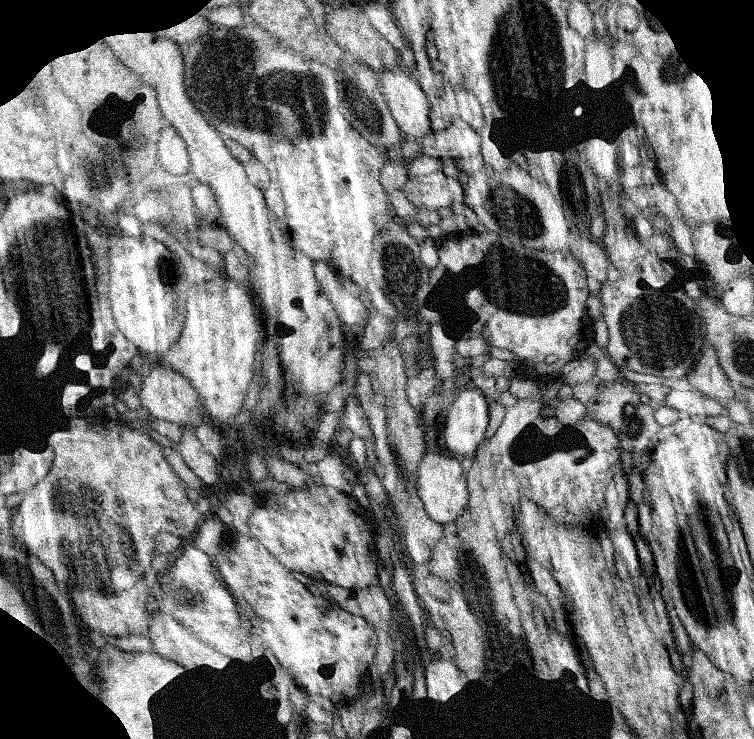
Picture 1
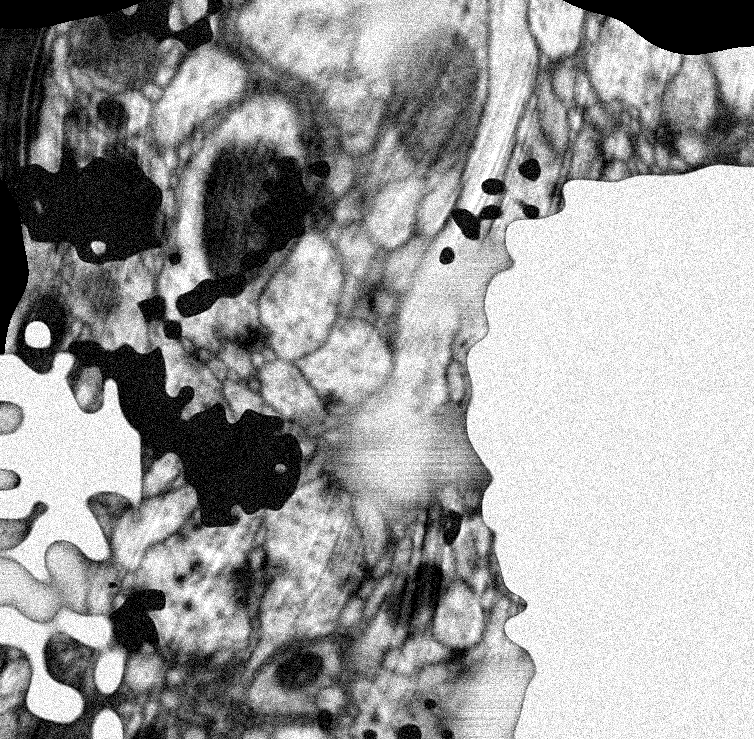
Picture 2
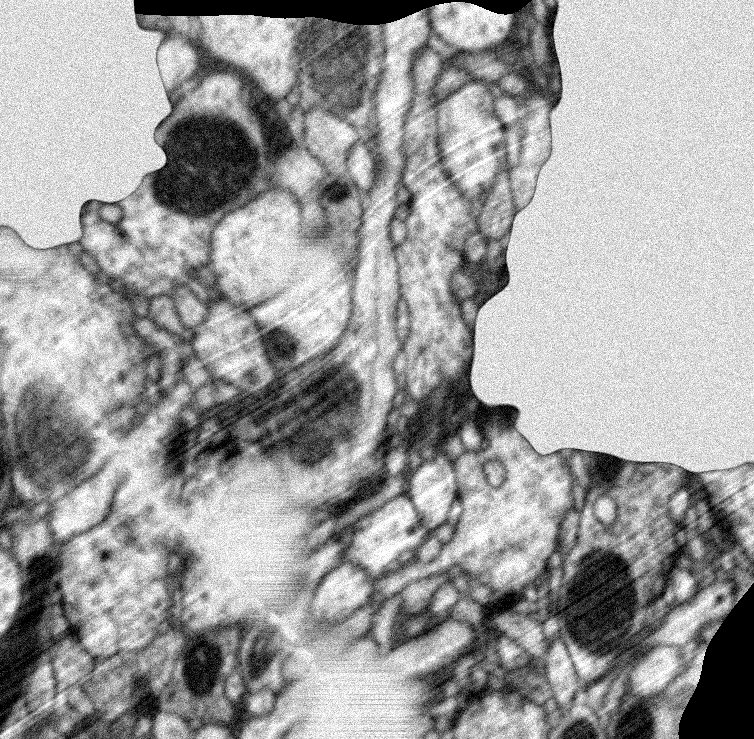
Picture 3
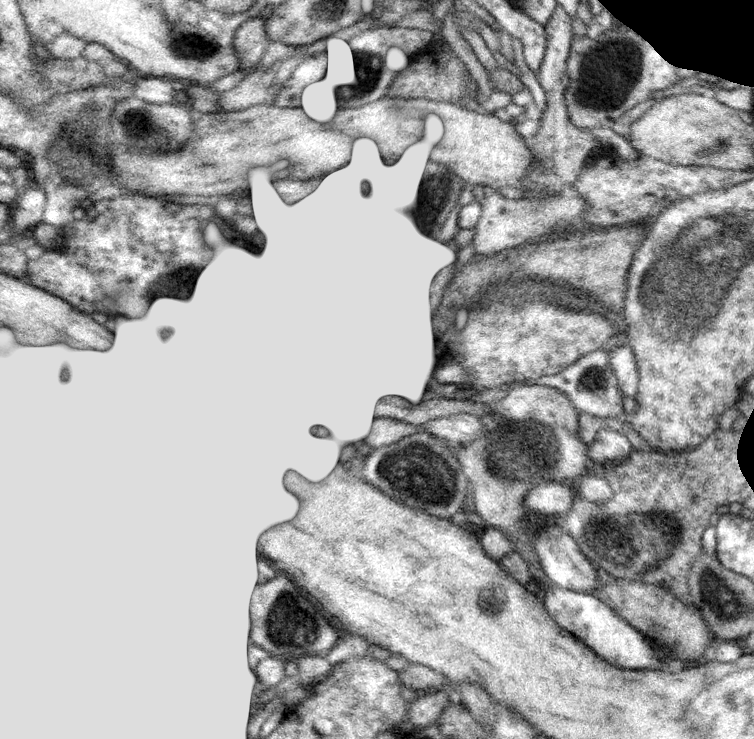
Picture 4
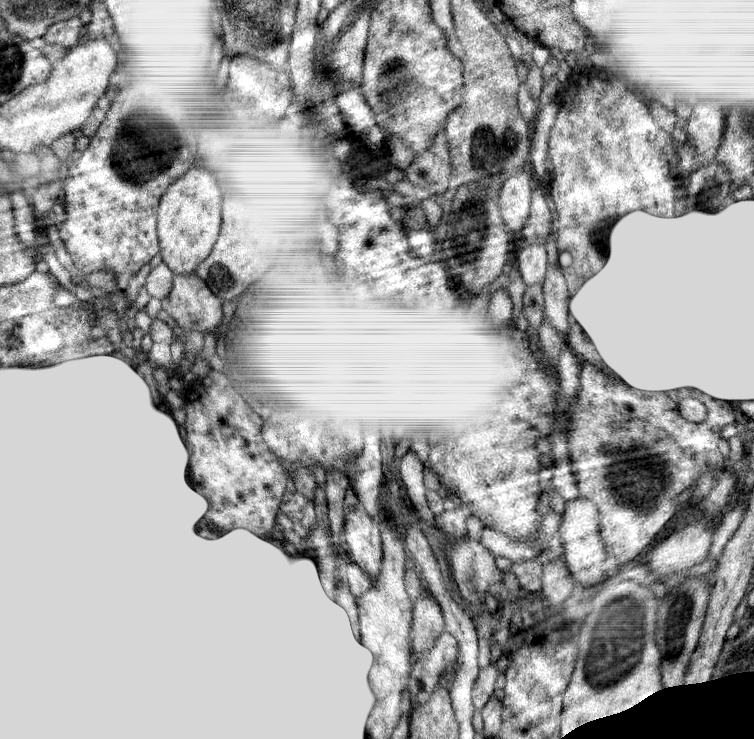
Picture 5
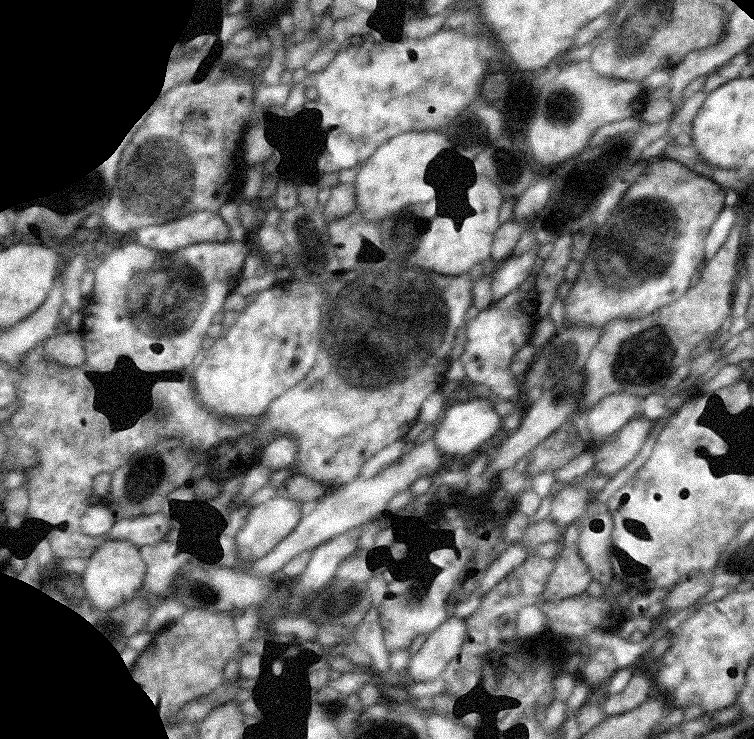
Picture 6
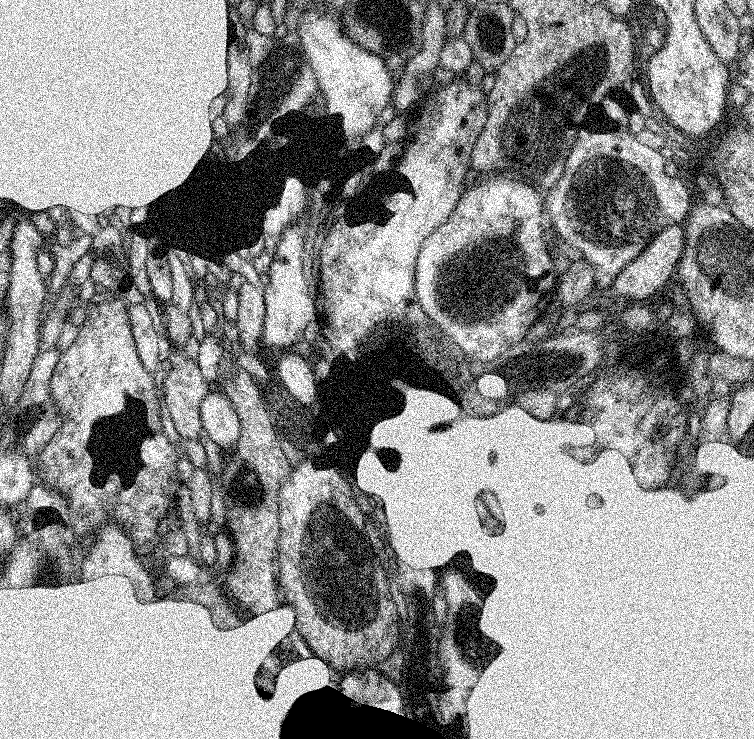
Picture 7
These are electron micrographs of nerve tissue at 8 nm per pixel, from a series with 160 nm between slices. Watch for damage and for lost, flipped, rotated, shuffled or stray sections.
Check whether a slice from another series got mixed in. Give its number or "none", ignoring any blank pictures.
4

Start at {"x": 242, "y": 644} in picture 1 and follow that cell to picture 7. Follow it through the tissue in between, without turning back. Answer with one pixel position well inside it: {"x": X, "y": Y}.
{"x": 641, "y": 277}

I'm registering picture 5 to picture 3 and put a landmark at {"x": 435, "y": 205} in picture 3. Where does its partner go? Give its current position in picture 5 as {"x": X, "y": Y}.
{"x": 375, "y": 131}

